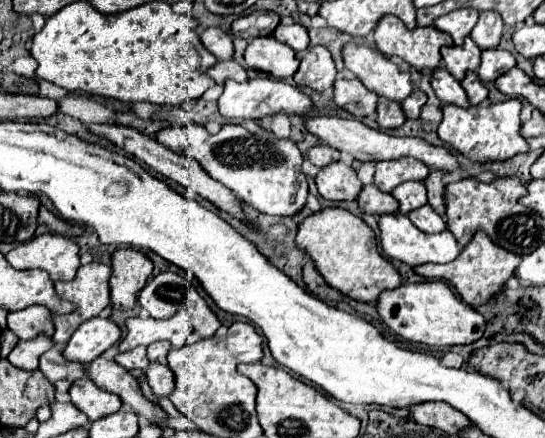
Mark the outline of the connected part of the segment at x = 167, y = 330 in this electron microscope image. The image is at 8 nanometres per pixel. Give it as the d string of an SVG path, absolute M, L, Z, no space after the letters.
M178 310L174 316L166 320L156 320L156 318L128 318L126 320L128 334L120 342L120 352L128 352L136 346L150 346L152 342L158 340L168 340L172 348L182 348L192 332L190 316L186 310Z

